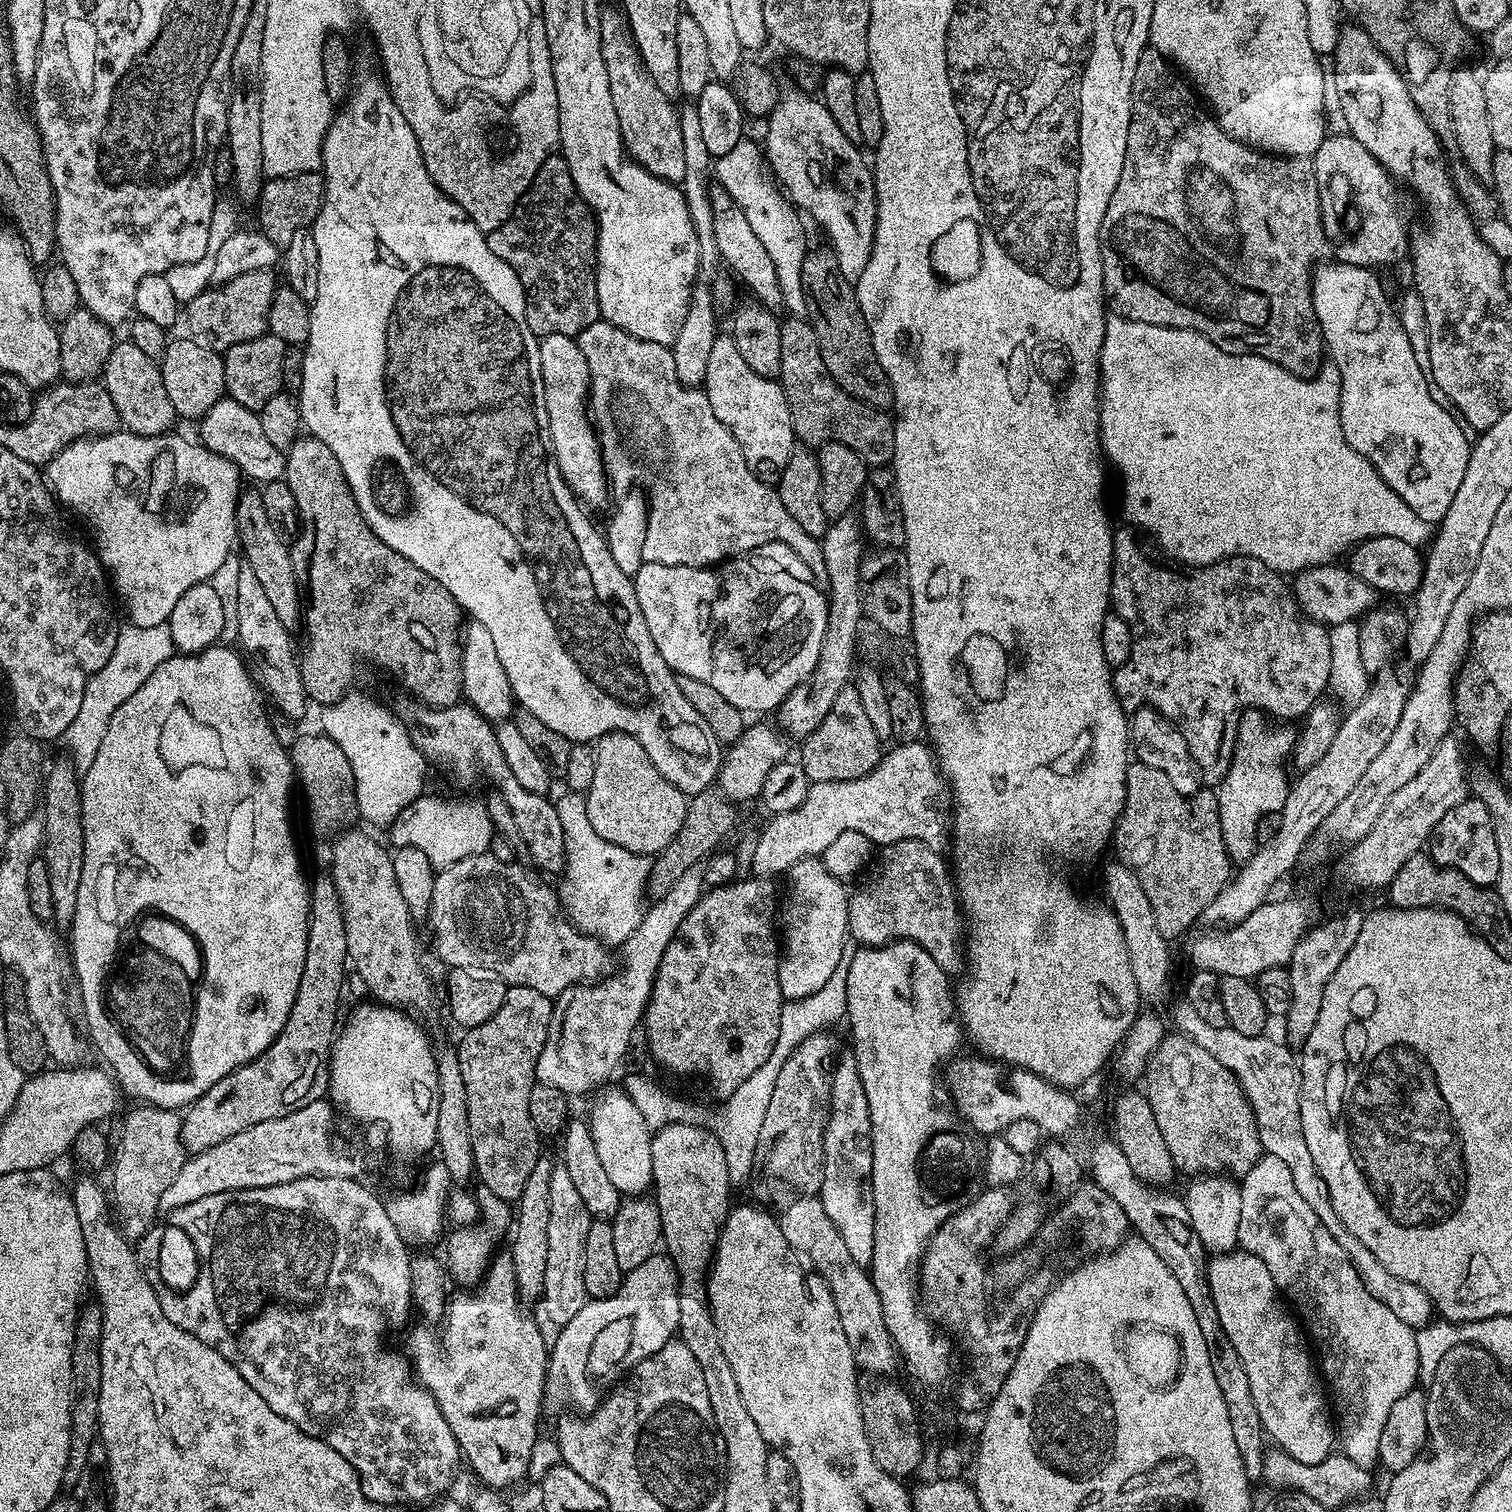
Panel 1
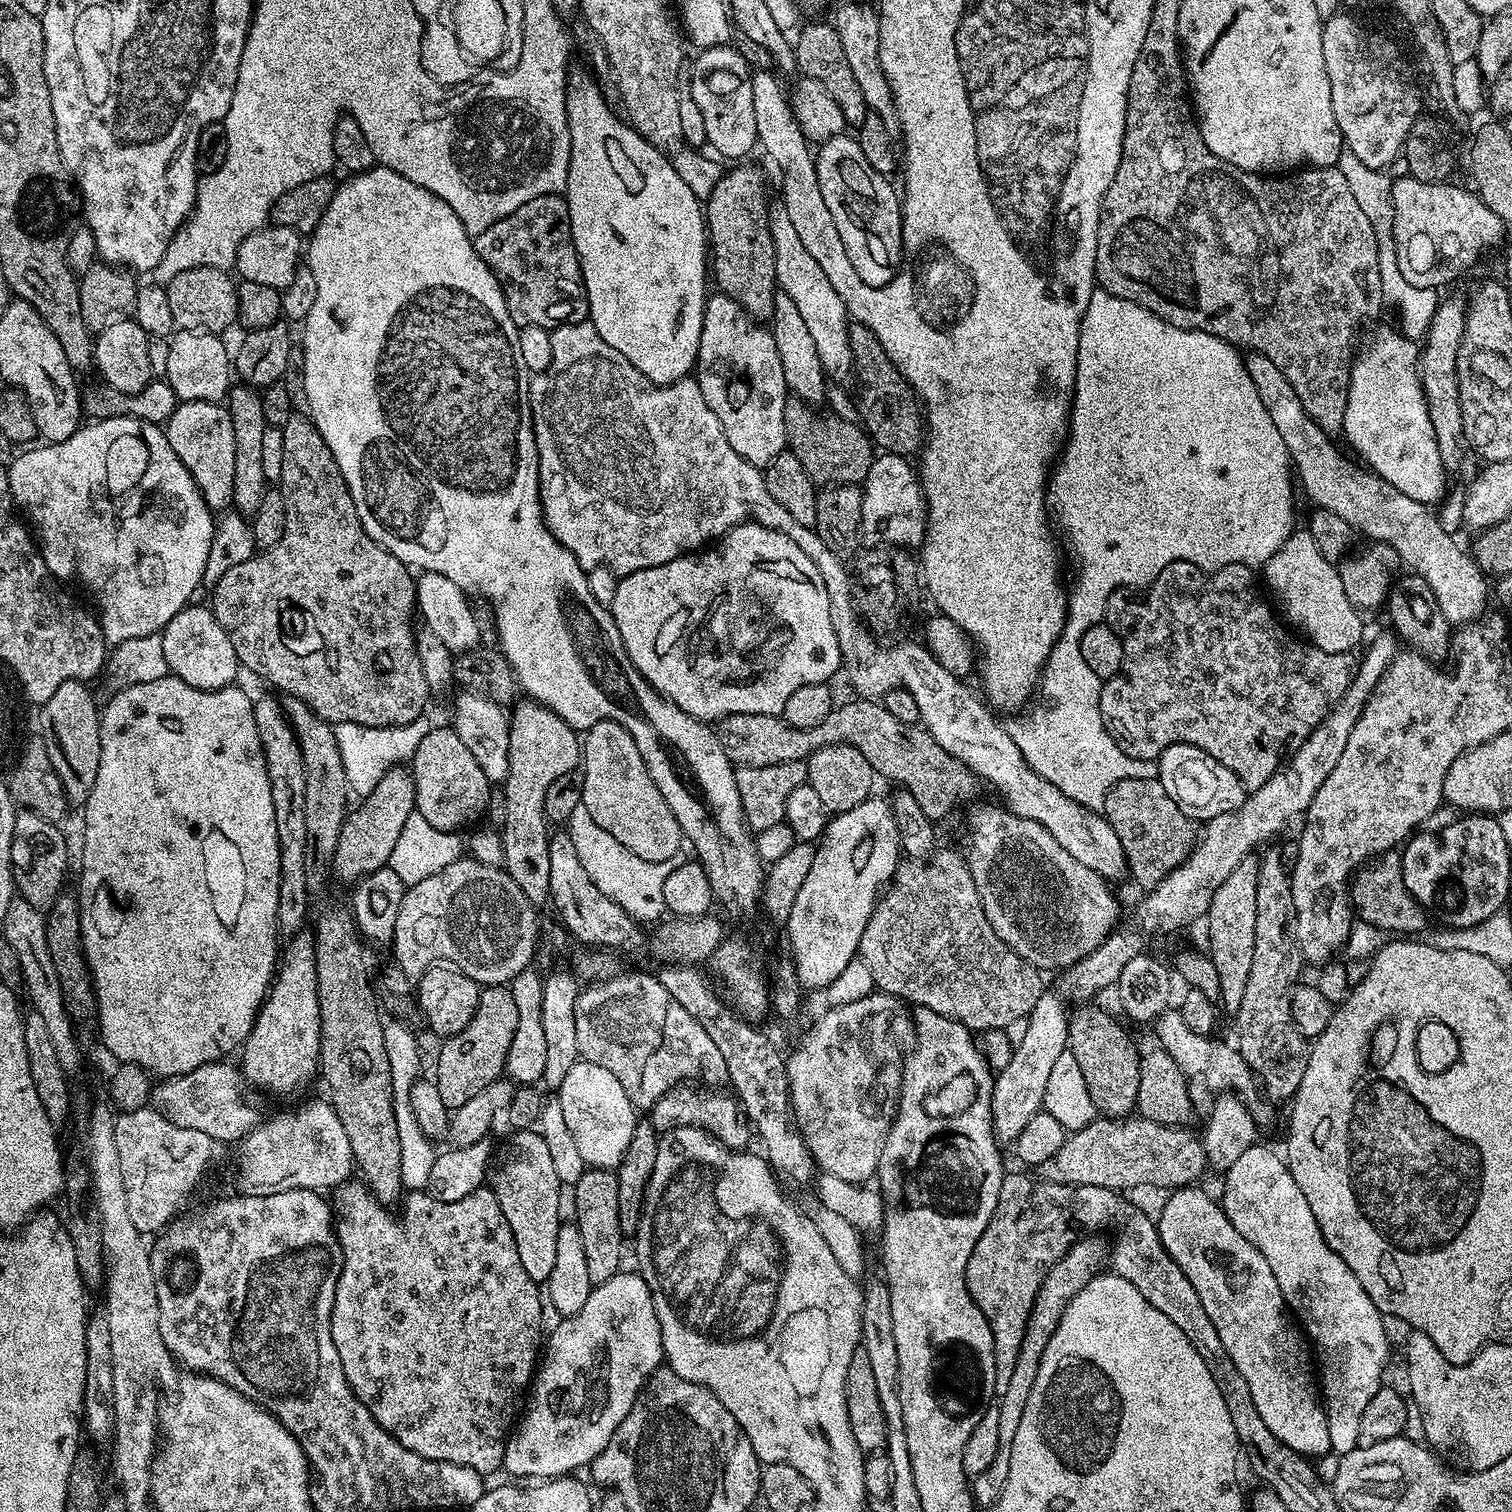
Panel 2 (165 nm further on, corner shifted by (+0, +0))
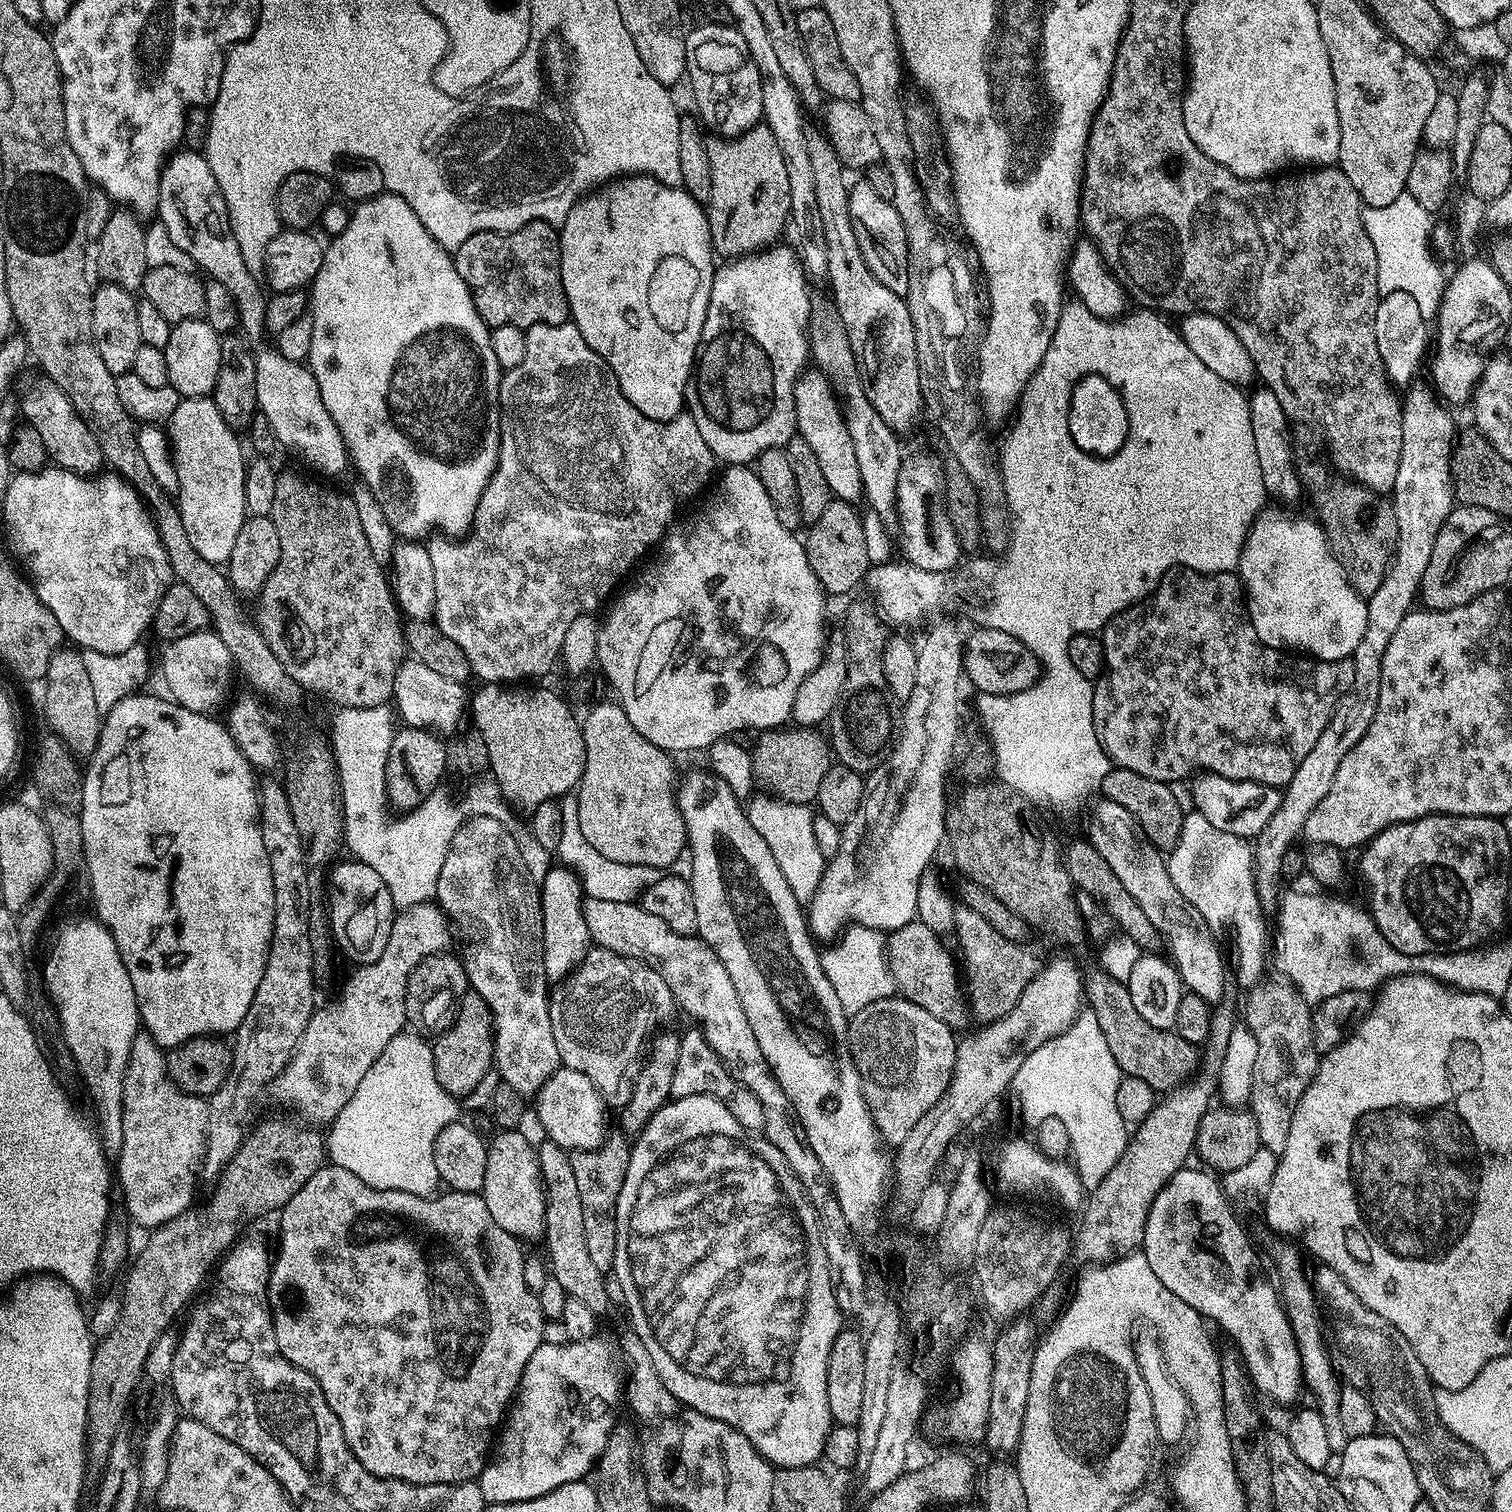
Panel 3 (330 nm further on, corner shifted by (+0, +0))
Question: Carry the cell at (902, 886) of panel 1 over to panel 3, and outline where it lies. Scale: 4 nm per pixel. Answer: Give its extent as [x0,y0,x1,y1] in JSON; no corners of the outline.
[885,906,1040,1030]

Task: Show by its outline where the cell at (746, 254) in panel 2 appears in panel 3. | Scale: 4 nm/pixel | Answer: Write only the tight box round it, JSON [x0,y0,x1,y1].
[706,122,790,258]

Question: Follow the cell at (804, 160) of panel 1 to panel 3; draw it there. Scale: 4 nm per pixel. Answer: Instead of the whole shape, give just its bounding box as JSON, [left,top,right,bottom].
[848,178,907,297]

